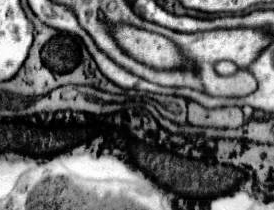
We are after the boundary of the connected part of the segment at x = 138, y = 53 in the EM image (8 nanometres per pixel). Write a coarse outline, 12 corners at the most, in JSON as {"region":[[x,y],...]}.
{"region":[[117,25],[113,37],[129,55],[155,69],[183,65],[163,35]]}

